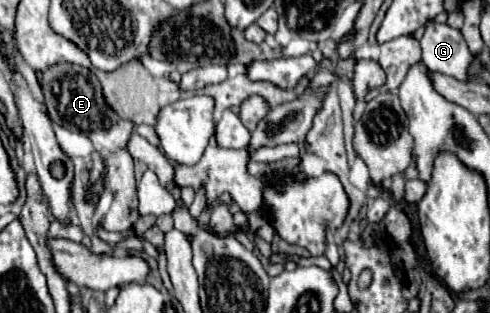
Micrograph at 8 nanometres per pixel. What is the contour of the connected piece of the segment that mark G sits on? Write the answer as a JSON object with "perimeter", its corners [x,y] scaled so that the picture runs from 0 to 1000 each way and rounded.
{"perimeter":[[[871,70],[871,96],[859,121],[863,153],[863,204],[880,230],[900,230],[924,243],[941,262],[961,256],[957,217],[965,198],[965,173],[953,153],[945,109],[912,77]]]}

